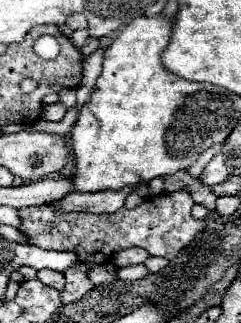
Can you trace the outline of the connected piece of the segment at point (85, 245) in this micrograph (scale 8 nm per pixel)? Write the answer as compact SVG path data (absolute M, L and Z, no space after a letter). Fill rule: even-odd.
M186 190L158 194L150 200L144 200L140 206L128 210L120 208L114 214L86 214L86 212L60 212L52 206L40 208L20 208L20 232L28 238L28 244L58 250L58 252L74 252L76 266L64 270L66 288L62 292L62 302L72 304L78 302L84 294L88 294L94 286L88 278L88 270L96 264L106 264L114 252L124 248L144 248L150 256L164 256L168 260L176 258L176 254L194 242L194 238L204 230L204 220L194 220L190 210L194 206L192 196Z

